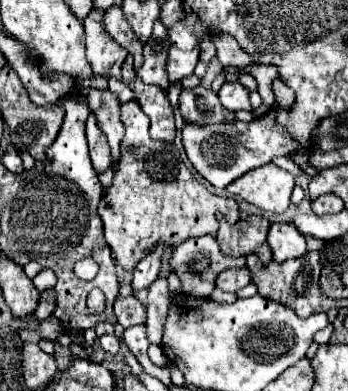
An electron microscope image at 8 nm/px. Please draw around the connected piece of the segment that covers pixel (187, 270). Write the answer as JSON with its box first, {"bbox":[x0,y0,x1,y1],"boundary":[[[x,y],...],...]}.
{"bbox":[170,236,246,298],"boundary":[[[200,236],[200,238],[190,238],[186,244],[180,244],[174,254],[170,256],[170,268],[172,272],[180,278],[182,290],[186,296],[194,298],[208,298],[214,290],[214,280],[222,270],[228,268],[242,268],[246,264],[246,258],[232,258],[232,256],[222,256],[218,242],[214,236]]]}

